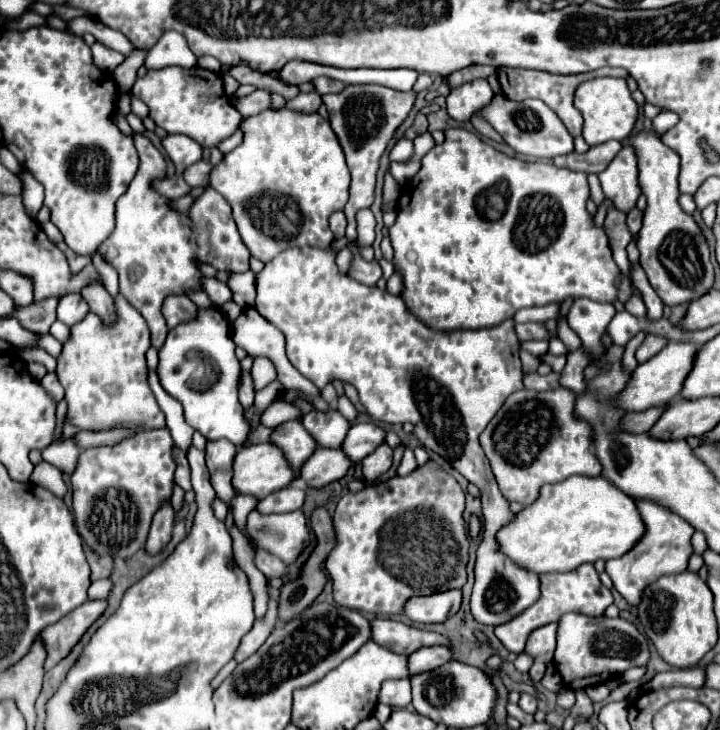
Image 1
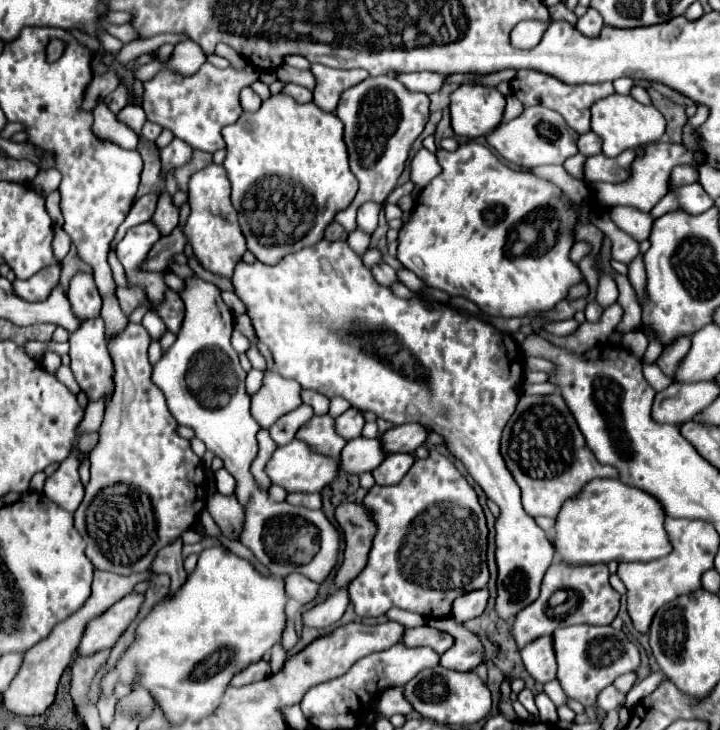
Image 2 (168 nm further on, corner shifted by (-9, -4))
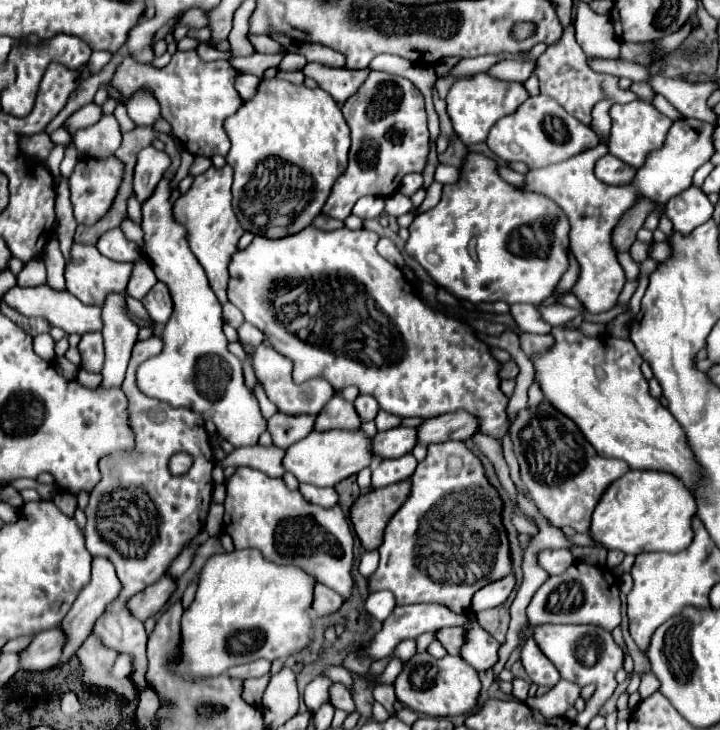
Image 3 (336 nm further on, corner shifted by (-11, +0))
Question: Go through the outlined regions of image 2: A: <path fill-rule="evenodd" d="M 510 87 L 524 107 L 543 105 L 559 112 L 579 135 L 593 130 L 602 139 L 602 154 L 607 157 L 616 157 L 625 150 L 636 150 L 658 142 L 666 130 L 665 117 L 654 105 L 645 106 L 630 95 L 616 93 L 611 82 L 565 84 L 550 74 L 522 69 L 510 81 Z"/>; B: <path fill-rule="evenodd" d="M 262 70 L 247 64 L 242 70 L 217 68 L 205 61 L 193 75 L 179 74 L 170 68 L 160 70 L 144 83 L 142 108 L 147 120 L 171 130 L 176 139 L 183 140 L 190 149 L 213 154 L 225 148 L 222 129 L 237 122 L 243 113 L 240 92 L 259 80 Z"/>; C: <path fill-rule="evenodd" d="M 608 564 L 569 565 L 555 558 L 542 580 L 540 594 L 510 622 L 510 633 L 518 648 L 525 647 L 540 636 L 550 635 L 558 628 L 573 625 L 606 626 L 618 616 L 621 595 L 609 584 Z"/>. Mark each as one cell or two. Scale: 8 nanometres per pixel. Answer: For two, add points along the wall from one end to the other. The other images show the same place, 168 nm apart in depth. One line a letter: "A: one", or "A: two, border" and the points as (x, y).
A: two, border (615, 93), (597, 100), (590, 107), (590, 128)
B: one
C: one

